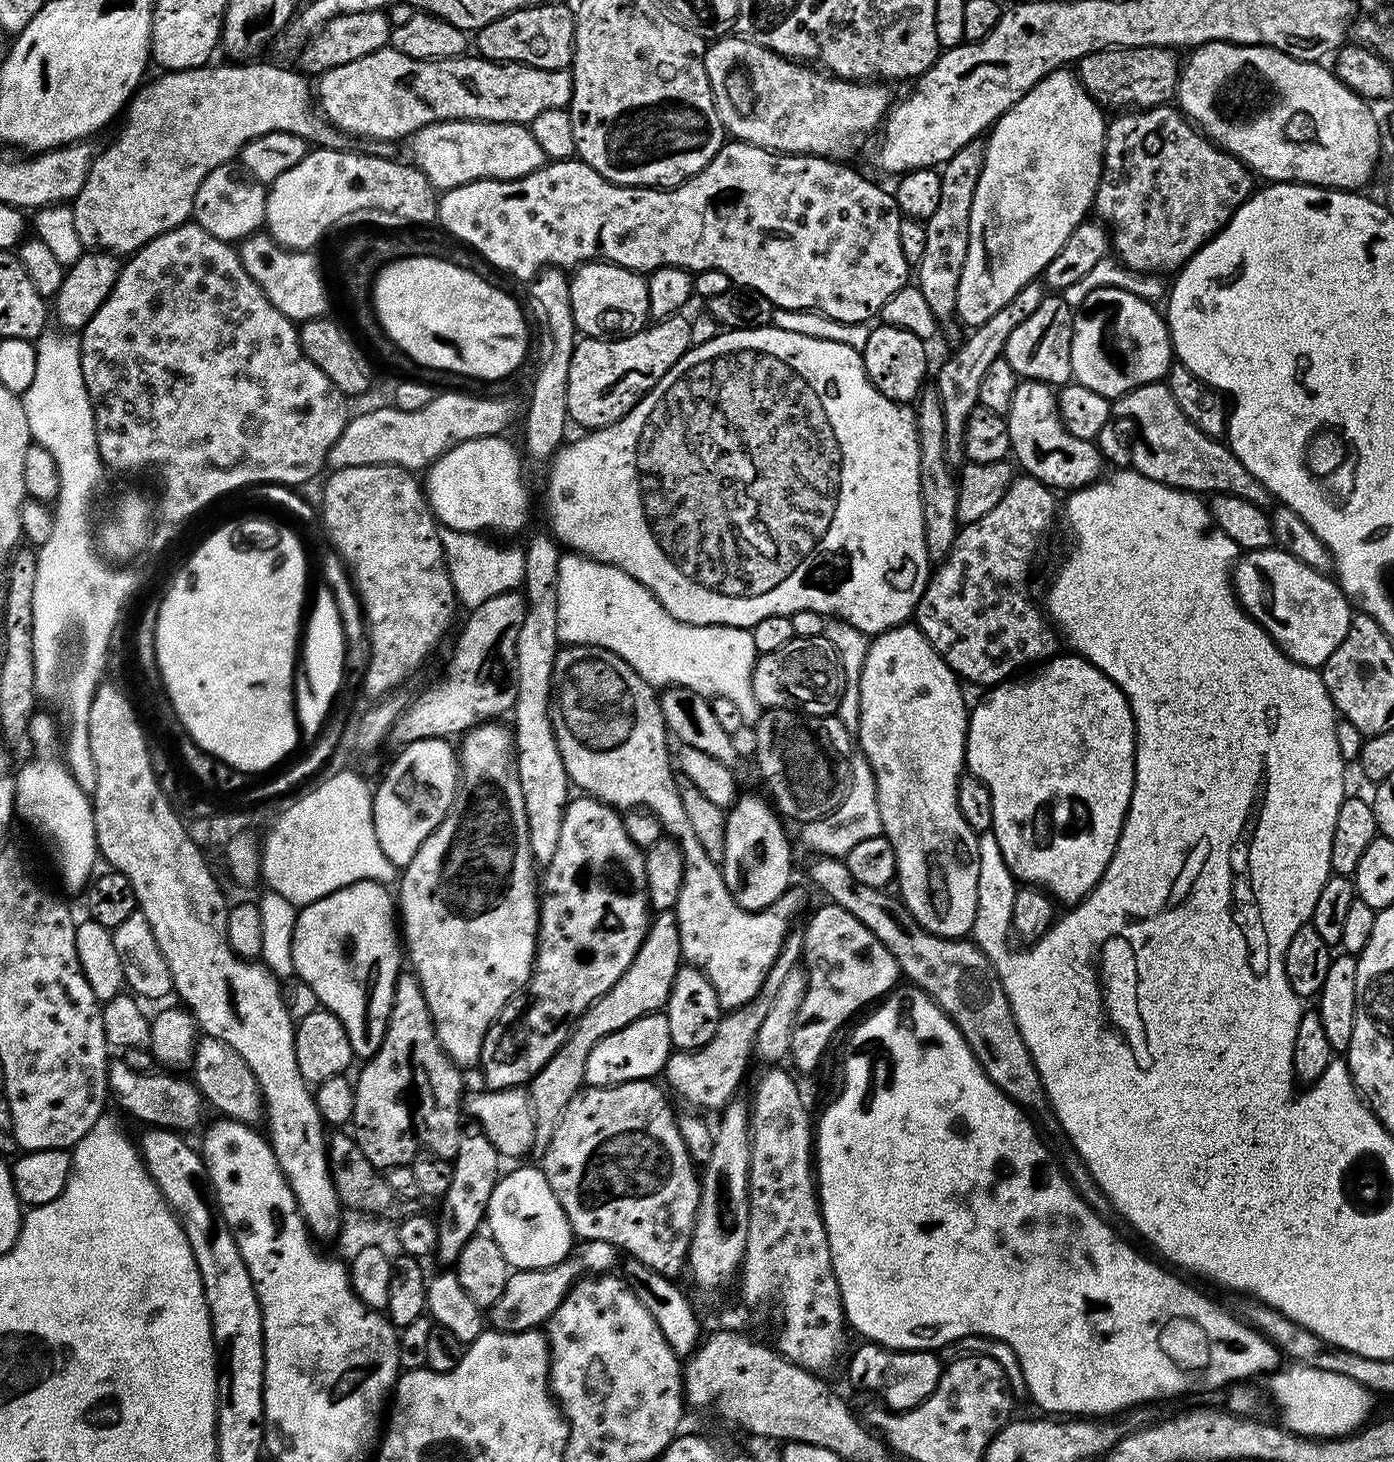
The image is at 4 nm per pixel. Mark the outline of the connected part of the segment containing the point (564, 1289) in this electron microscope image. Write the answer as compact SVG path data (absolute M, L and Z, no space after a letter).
M586 1240L577 1243L568 1256L553 1268L521 1268L508 1273L506 1290L498 1297L498 1302L487 1309L486 1320L498 1332L531 1332L547 1325L548 1320L558 1310L568 1291L576 1281L595 1278L613 1271L618 1249L615 1244L601 1240Z

